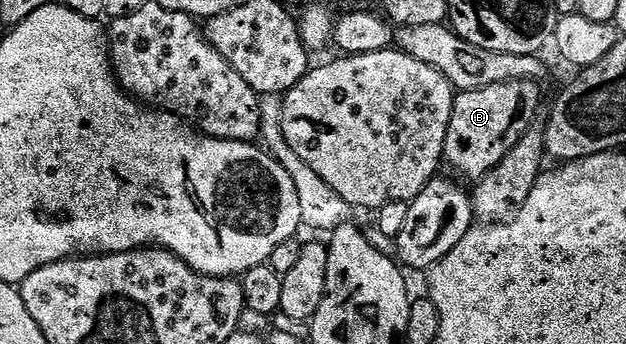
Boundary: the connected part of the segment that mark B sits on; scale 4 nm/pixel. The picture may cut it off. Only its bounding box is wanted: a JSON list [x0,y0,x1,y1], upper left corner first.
[444,81,541,182]

